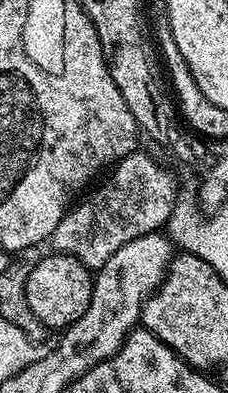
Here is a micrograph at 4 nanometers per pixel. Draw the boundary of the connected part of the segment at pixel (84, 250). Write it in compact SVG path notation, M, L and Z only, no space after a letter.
M141 153L122 158L112 167L113 175L86 202L78 201L59 220L51 239L56 253L77 257L89 271L96 272L129 241L160 231L168 223L179 201L177 182L171 171L164 170L151 155Z

